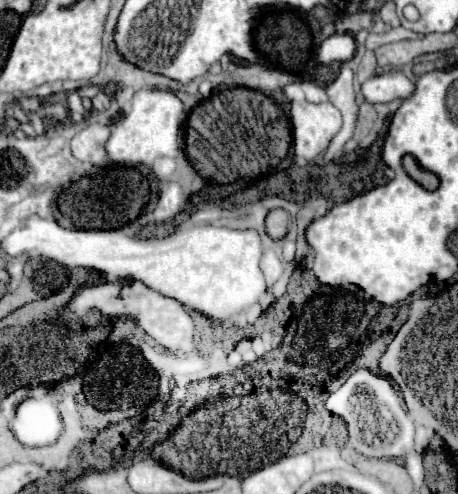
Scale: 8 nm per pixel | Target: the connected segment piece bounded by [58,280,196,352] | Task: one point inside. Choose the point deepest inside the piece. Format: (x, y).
(166, 320)

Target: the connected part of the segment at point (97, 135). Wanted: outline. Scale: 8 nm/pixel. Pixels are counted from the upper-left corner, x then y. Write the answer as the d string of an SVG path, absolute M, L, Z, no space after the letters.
M90 124L86 128L82 128L70 142L72 154L82 160L82 162L90 162L90 164L102 164L106 154L104 154L104 142L108 140L110 130L108 126L102 124Z

